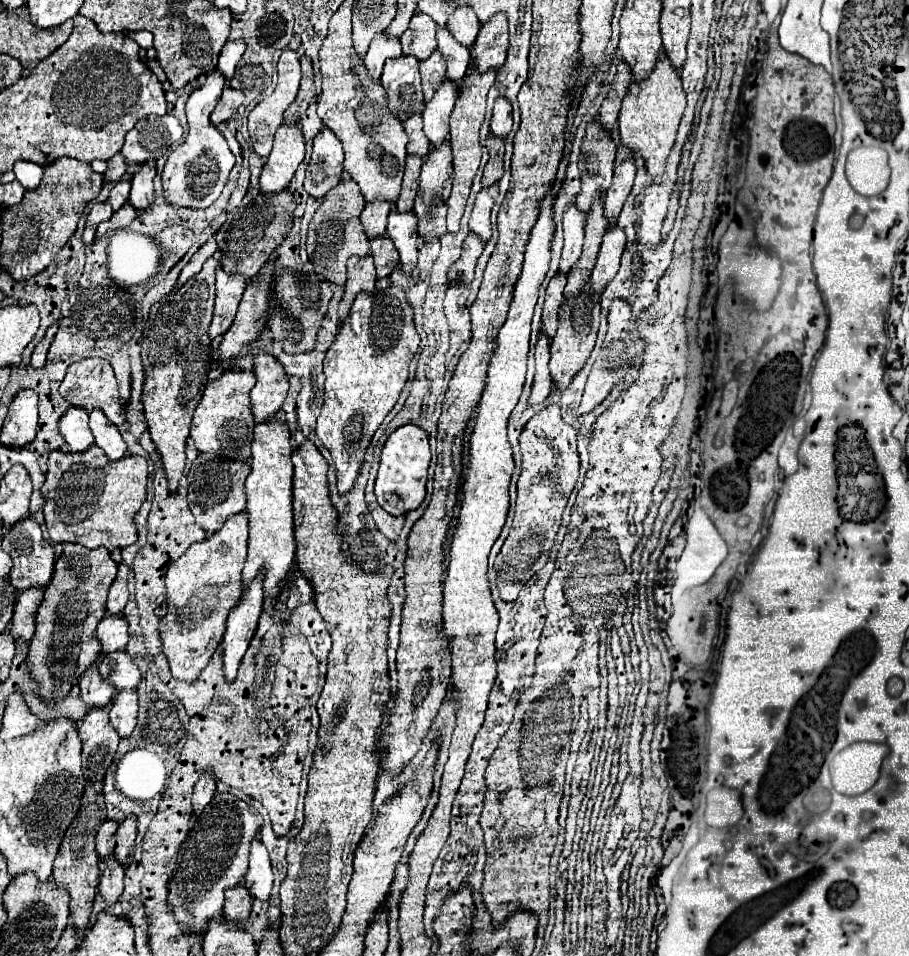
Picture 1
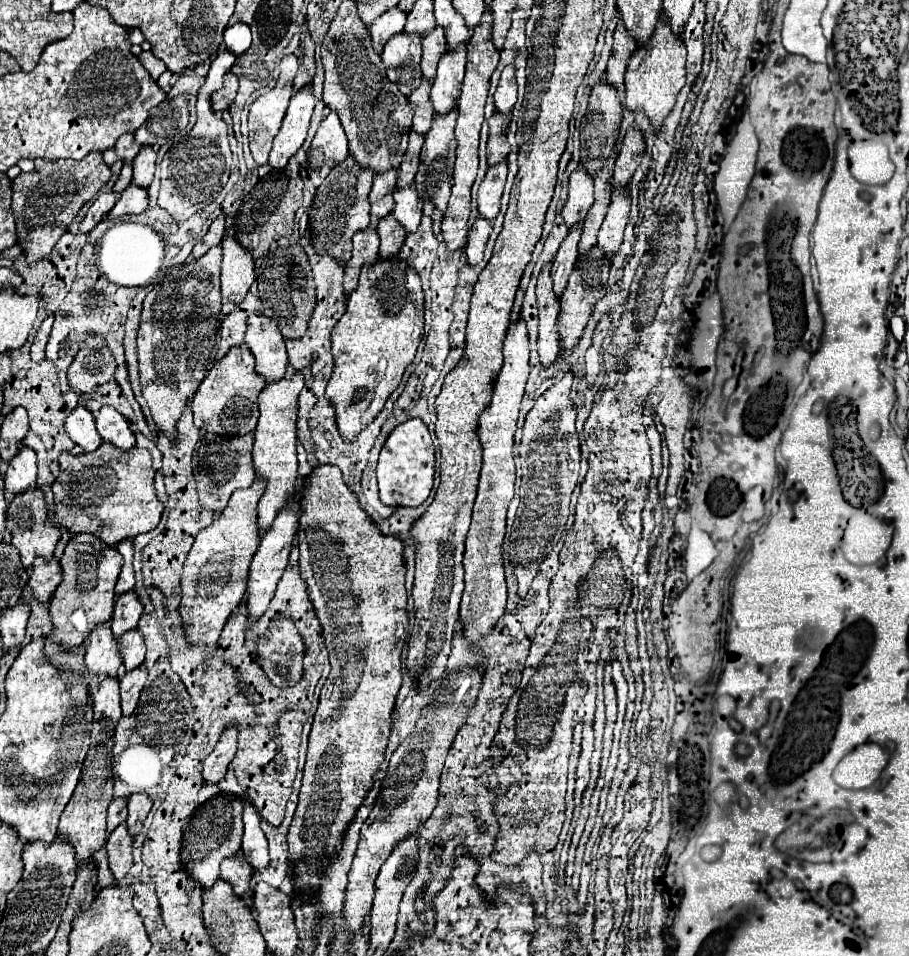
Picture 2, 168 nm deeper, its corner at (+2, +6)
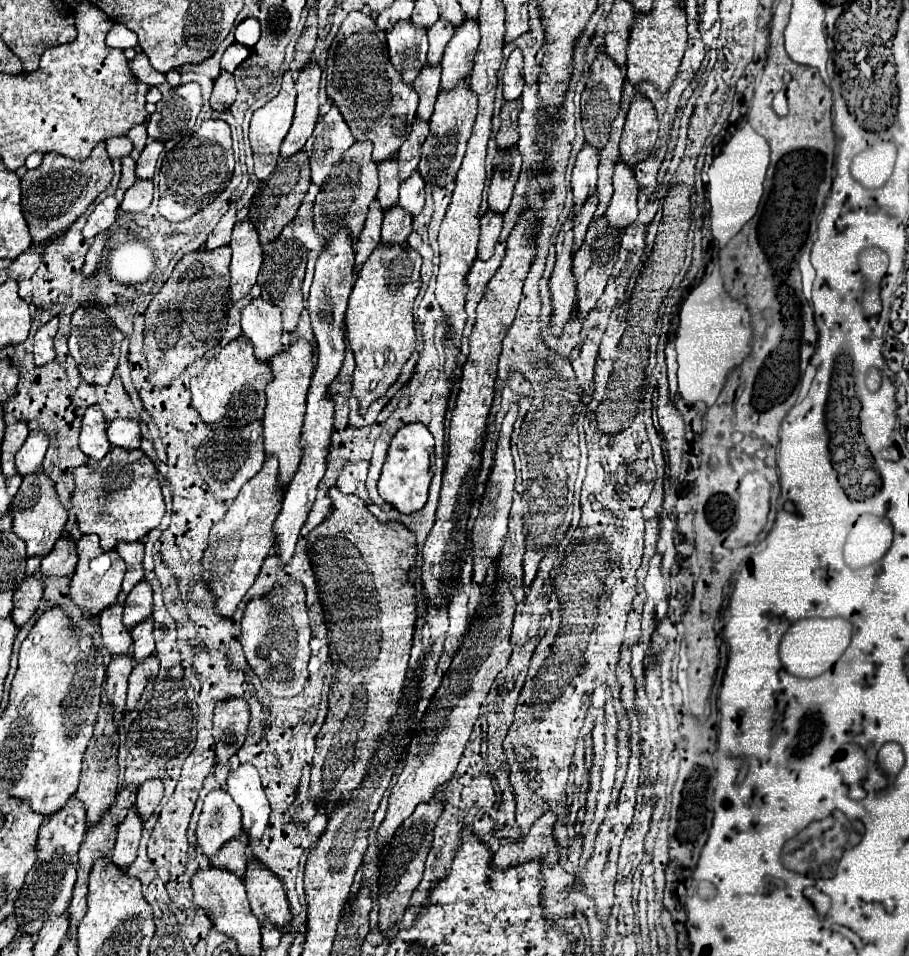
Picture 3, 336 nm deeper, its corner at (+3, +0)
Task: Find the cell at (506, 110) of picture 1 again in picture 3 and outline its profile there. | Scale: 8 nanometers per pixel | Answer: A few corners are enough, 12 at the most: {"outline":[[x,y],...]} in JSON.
{"outline":[[513,50],[503,72],[503,98],[513,102],[523,90],[523,54]]}

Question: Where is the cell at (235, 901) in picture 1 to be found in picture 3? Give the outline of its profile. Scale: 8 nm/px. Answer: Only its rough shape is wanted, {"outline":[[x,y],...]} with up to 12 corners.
{"outline":[[231,840],[211,858],[211,866],[245,878],[245,850]]}

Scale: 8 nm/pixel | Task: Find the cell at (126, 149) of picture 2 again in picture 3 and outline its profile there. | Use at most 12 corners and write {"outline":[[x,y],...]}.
{"outline":[[137,124],[127,132],[133,142],[133,156],[147,144],[147,126]]}

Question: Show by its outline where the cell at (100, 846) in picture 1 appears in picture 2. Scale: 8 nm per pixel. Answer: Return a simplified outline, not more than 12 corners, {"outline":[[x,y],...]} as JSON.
{"outline":[[114,798],[108,806],[108,834],[128,814],[128,798]]}

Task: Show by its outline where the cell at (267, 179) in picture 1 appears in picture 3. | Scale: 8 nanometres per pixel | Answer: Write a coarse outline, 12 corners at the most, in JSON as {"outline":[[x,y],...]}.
{"outline":[[309,62],[295,80],[297,108],[281,158],[299,152],[315,128],[321,68]]}

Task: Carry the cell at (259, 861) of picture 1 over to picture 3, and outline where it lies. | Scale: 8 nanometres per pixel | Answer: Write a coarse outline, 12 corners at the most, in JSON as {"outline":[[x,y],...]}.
{"outline":[[251,764],[233,770],[227,792],[243,812],[243,832],[259,842],[269,802]]}

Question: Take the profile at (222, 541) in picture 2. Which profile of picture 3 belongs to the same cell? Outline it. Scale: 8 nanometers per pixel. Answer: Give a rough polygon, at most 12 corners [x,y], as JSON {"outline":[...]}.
{"outline":[[277,458],[213,524],[203,584],[231,618],[273,546]]}

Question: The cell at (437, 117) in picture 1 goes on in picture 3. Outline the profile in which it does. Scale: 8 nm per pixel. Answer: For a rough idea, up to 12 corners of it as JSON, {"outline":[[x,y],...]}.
{"outline":[[465,20],[441,60],[441,90],[467,80],[479,46],[477,20]]}

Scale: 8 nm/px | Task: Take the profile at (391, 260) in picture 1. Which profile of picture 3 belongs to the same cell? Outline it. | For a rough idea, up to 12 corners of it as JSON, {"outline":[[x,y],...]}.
{"outline":[[399,206],[387,210],[381,244],[405,244],[413,218]]}

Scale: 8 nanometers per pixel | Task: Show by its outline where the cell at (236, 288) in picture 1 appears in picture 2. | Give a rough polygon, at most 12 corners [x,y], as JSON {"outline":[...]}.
{"outline":[[234,236],[222,240],[222,314],[246,298],[254,258]]}

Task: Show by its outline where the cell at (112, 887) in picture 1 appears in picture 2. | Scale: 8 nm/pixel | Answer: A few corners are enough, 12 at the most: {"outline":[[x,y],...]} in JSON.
{"outline":[[120,824],[106,840],[110,870],[122,880],[132,868],[132,836]]}

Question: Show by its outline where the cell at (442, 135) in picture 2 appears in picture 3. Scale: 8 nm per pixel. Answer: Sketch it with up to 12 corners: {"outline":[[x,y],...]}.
{"outline":[[439,92],[419,174],[445,188],[471,136],[477,96]]}

